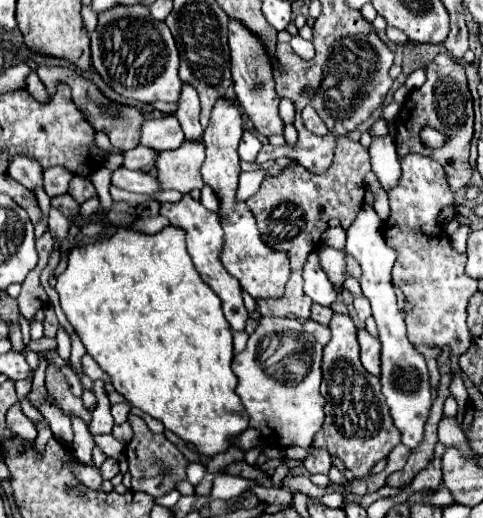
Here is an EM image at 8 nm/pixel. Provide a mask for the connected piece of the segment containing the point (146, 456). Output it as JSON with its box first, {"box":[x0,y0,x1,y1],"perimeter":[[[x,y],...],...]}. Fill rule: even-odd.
{"box":[126,414,190,498],"perimeter":[[[130,414],[128,422],[130,422],[132,430],[134,430],[134,438],[130,440],[130,448],[126,448],[128,468],[132,472],[132,490],[142,490],[142,492],[148,492],[148,494],[152,494],[156,498],[162,498],[164,494],[174,490],[178,482],[186,480],[186,466],[190,462],[182,456],[182,452],[172,442],[166,440],[164,434],[152,434],[148,430],[146,422],[140,416]],[[162,464],[164,464],[166,472],[170,472],[170,474],[166,474],[166,476],[160,474]]]}

